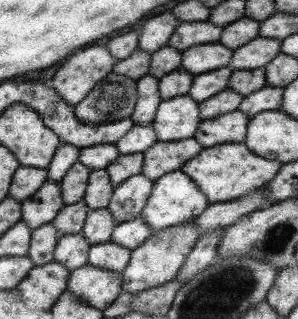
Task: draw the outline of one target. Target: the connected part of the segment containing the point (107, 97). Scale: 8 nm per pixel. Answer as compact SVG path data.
M111 71L74 106L74 115L84 125L106 125L129 117L137 97L136 81Z

